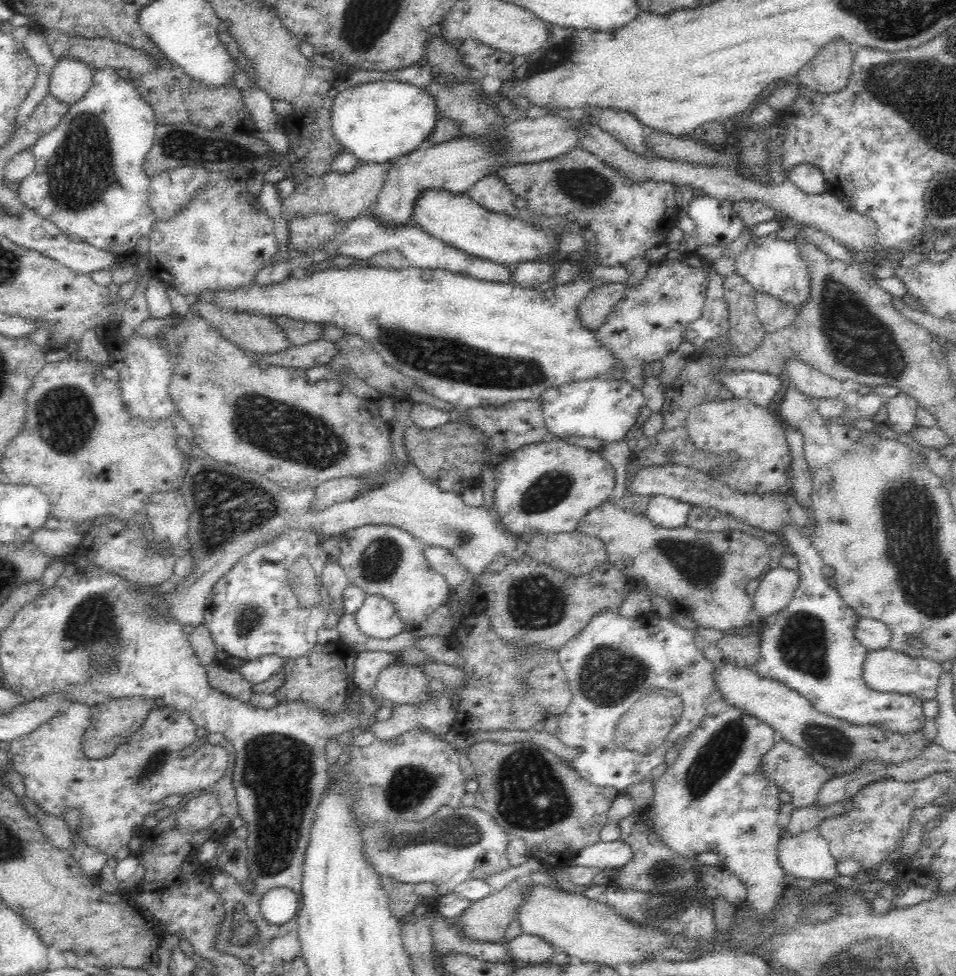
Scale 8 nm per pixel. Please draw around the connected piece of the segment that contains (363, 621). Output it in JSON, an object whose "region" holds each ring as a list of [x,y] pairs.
{"region":[[[366,595],[354,619],[360,633],[380,640],[404,631],[404,624],[395,616],[392,604],[380,596]]]}

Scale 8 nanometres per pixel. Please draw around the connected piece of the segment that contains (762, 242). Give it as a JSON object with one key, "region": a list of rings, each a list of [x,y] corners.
{"region":[[[778,233],[753,237],[735,259],[734,274],[746,279],[758,293],[766,293],[800,309],[810,296],[810,277],[806,262],[794,240],[781,239]]]}

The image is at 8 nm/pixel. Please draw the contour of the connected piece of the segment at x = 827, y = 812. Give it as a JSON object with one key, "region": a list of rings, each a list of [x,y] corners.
{"region":[[[852,798],[827,806],[825,809],[816,809],[814,805],[795,808],[791,813],[788,825],[781,829],[779,839],[788,835],[793,837],[798,833],[813,829],[818,826],[820,820],[836,816],[836,814],[844,814],[850,808],[852,808]]]}

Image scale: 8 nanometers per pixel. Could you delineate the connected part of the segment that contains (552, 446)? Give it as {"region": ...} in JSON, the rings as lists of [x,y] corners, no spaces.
{"region":[[[548,437],[513,450],[496,466],[496,488],[493,509],[504,529],[512,535],[534,538],[548,534],[566,534],[578,529],[580,518],[592,508],[611,499],[615,484],[614,468],[600,456],[599,450],[588,450],[568,444],[558,438]]]}

